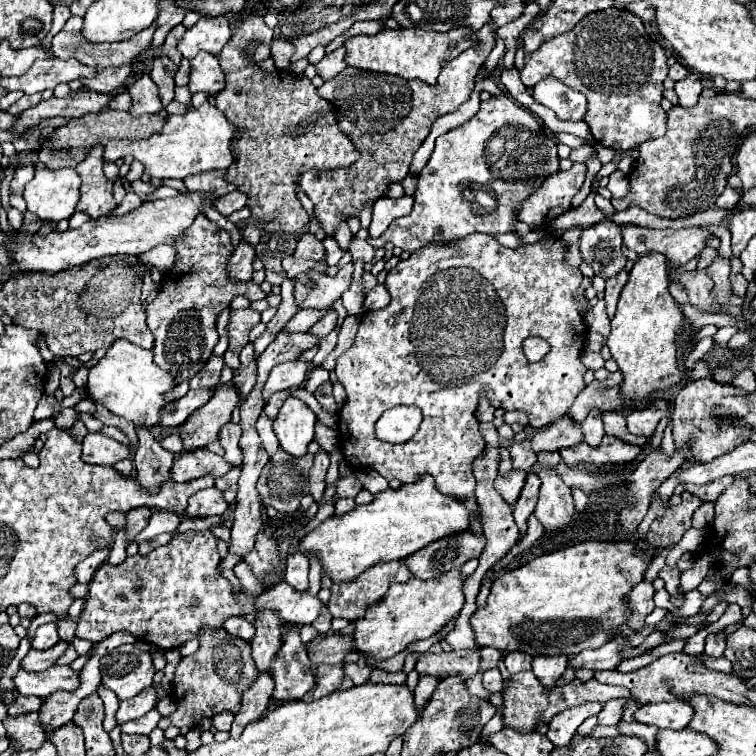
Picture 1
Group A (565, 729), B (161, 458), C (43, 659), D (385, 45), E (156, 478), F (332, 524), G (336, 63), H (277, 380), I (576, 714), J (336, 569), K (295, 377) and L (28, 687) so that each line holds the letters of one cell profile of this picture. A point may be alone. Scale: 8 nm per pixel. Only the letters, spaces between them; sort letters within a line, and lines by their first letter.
A I
B E
C
D
F J
G
H K
L

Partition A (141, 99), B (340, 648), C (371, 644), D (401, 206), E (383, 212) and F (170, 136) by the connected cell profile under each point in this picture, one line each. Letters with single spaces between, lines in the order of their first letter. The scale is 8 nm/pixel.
A
B
C
D E
F

